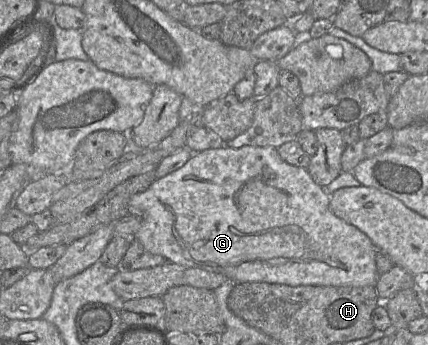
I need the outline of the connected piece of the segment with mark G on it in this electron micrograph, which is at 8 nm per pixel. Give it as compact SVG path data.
M217 143L205 151L193 153L181 168L156 179L147 190L132 195L128 203L128 213L141 218L141 226L135 234L135 238L150 253L161 255L167 262L185 268L195 267L221 273L235 283L267 282L290 286L375 286L380 276L375 261L379 251L366 234L334 215L329 203L330 195L313 181L308 170L285 162L279 156L277 148L260 146L231 148Z

